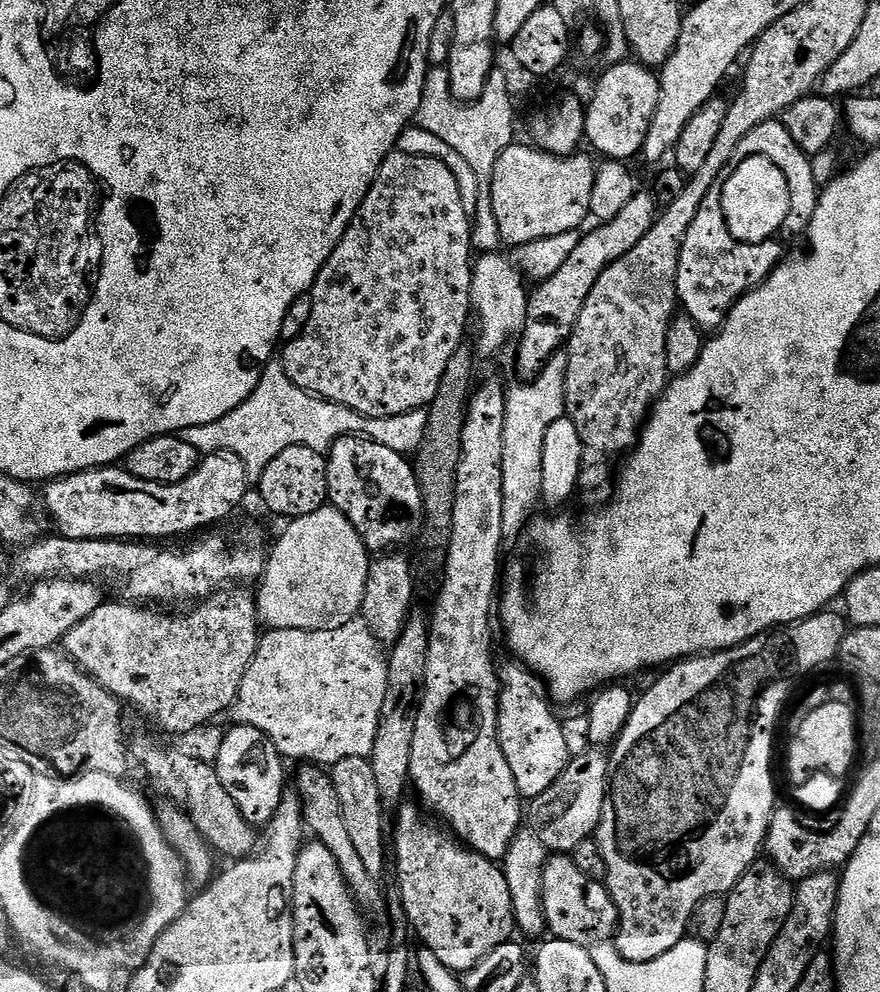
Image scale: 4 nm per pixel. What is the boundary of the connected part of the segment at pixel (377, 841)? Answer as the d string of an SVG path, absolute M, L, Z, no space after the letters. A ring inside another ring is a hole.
M346 758L330 768L334 782L334 790L338 790L338 803L342 805L342 819L346 822L346 831L362 857L366 870L374 877L383 877L384 844L386 848L386 832L384 836L384 812L386 806L382 802L382 794L378 794L378 781L374 778L374 766L367 758Z

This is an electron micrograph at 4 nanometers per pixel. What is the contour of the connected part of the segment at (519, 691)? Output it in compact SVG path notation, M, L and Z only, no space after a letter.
M511 663L505 668L503 665L498 672L501 687L498 742L502 746L502 754L506 754L506 762L510 762L521 797L531 802L538 798L538 794L546 794L546 790L562 778L562 770L566 770L574 752L568 749L568 736L559 718L552 713L553 705L546 695L543 680L522 664Z

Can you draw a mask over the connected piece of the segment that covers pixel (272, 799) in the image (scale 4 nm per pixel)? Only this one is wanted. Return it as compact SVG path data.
M235 725L229 727L224 734L220 740L220 749L216 752L216 760L214 759L218 778L222 778L226 794L234 798L242 818L246 818L248 824L267 826L275 818L286 789L285 761L275 748L274 742L262 730L255 729L252 725Z

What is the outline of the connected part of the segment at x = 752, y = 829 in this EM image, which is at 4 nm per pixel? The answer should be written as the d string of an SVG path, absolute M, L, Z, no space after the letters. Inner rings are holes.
M825 610L816 612L813 616L807 616L805 620L800 620L796 624L774 628L771 632L763 632L761 636L756 636L753 640L746 641L745 644L739 644L737 648L728 648L724 652L709 652L703 656L693 656L687 660L681 660L671 665L671 667L663 674L660 674L665 674L665 676L658 677L657 680L641 694L641 696L638 696L635 703L633 703L632 713L628 716L627 722L624 723L624 729L620 731L620 737L614 741L614 747L610 752L610 759L608 762L608 774L610 777L608 782L608 797L606 798L604 809L602 810L600 826L596 829L594 837L596 841L600 843L602 858L606 858L606 874L608 875L606 887L608 893L614 898L614 906L620 915L620 927L616 930L614 943L616 948L622 954L622 958L626 958L630 962L650 962L654 958L662 958L662 954L666 954L666 950L674 950L674 946L678 946L678 942L689 935L692 915L694 914L696 907L706 898L710 898L711 896L727 897L734 885L737 884L757 863L758 857L756 857L756 855L758 855L759 852L761 855L762 849L765 847L768 838L768 828L772 824L772 813L775 812L778 807L778 801L776 801L776 784L772 781L772 735L776 732L775 724L779 722L780 711L784 708L784 680L792 680L795 676L804 676L807 672L812 672L815 668L820 668L823 664L828 664L831 660L835 661L837 657L839 657L840 647L844 641L845 634L850 630L850 624L840 612L838 614L832 611L833 610Z

